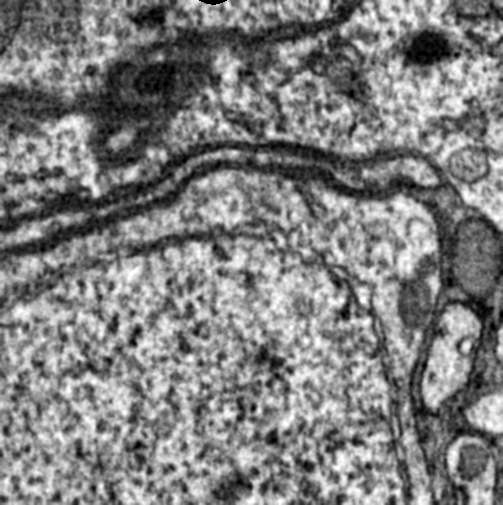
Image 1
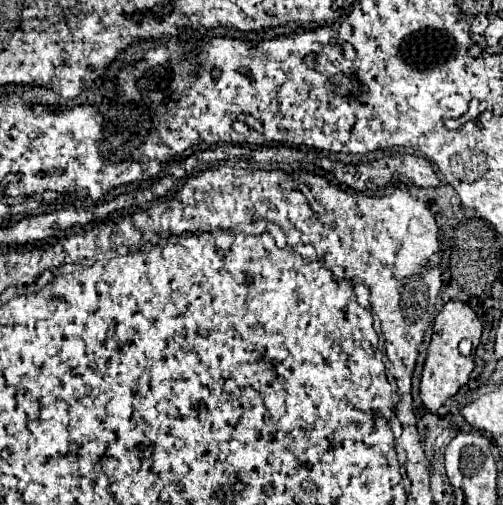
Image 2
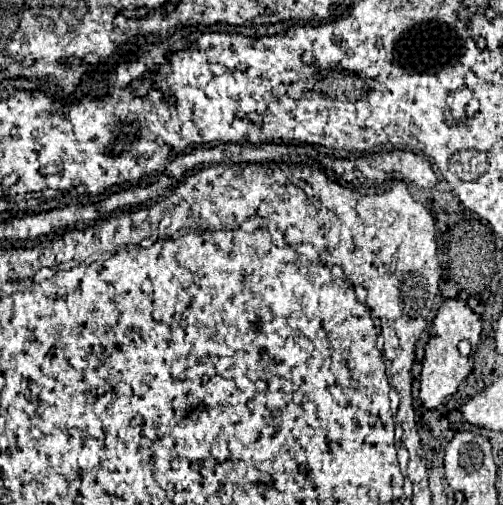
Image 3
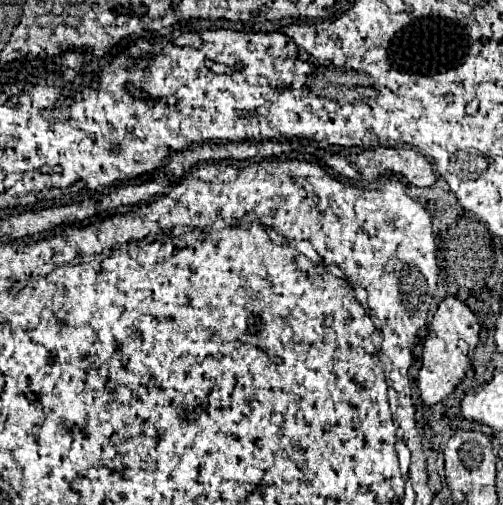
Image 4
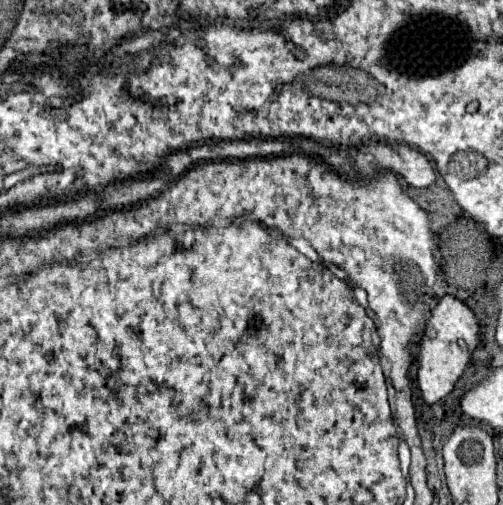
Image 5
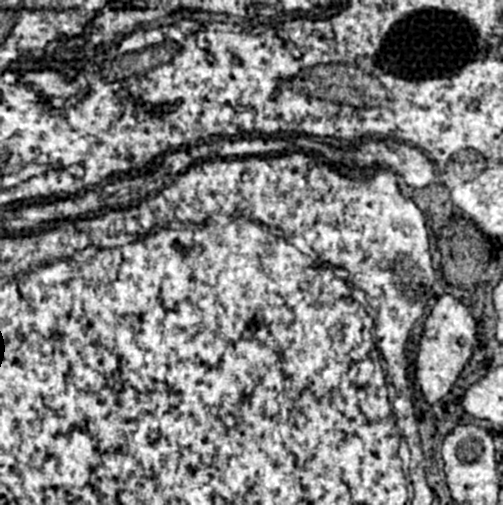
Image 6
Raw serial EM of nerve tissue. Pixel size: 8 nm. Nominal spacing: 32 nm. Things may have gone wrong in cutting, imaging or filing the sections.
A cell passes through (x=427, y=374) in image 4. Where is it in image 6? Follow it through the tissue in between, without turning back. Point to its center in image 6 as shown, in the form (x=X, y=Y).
(x=451, y=332)

